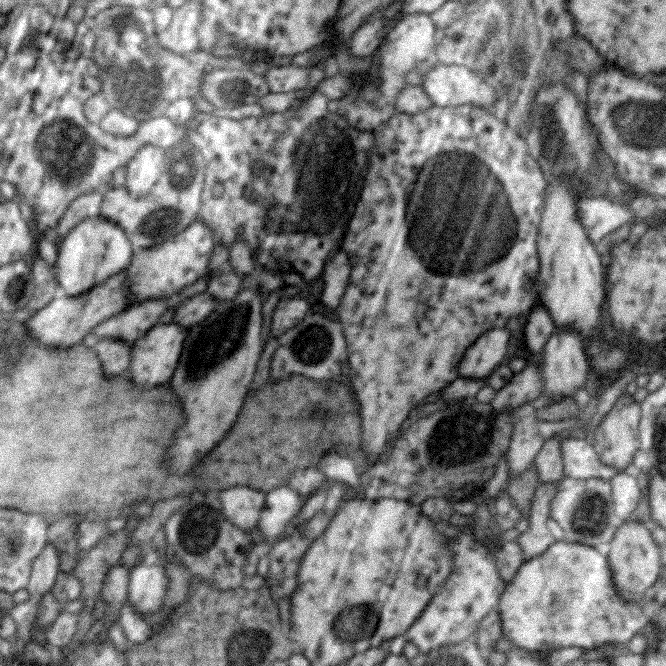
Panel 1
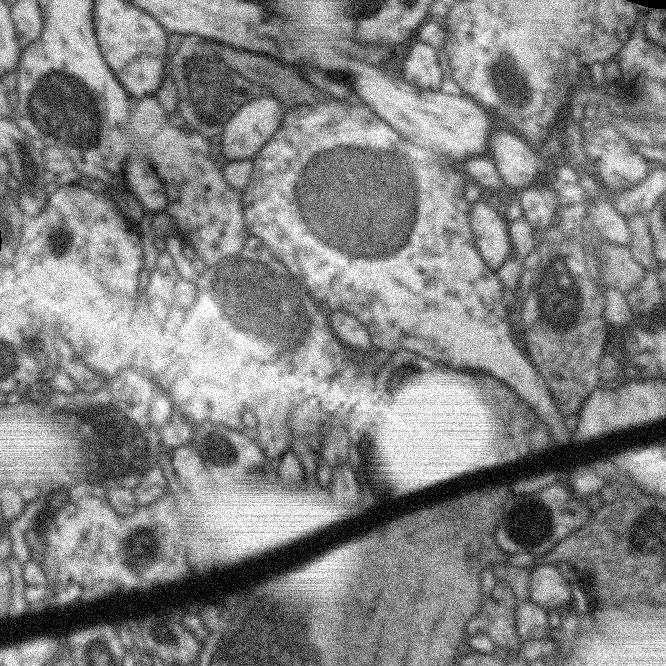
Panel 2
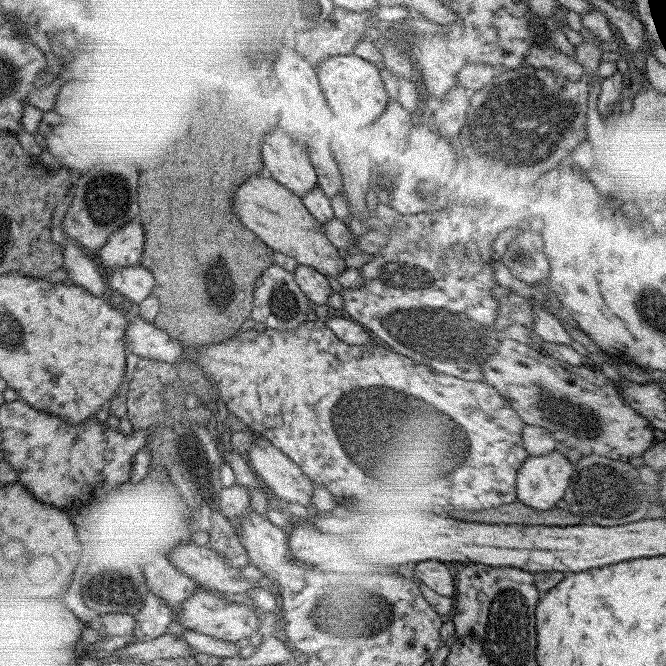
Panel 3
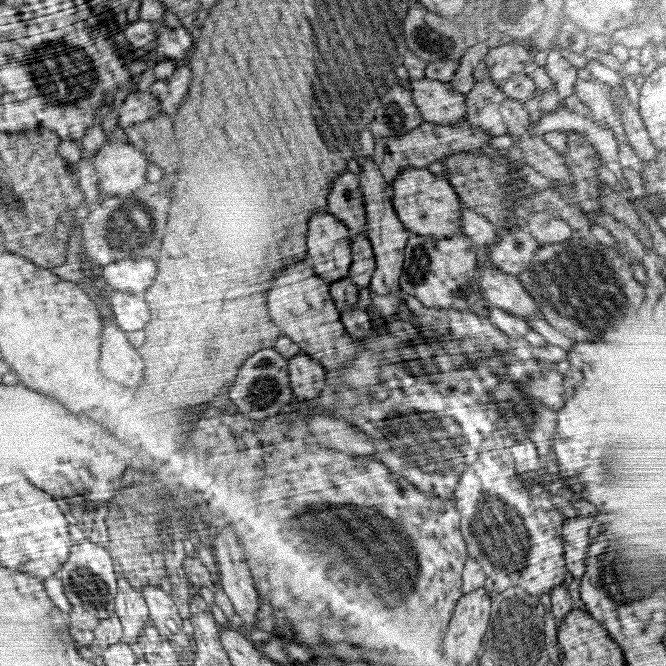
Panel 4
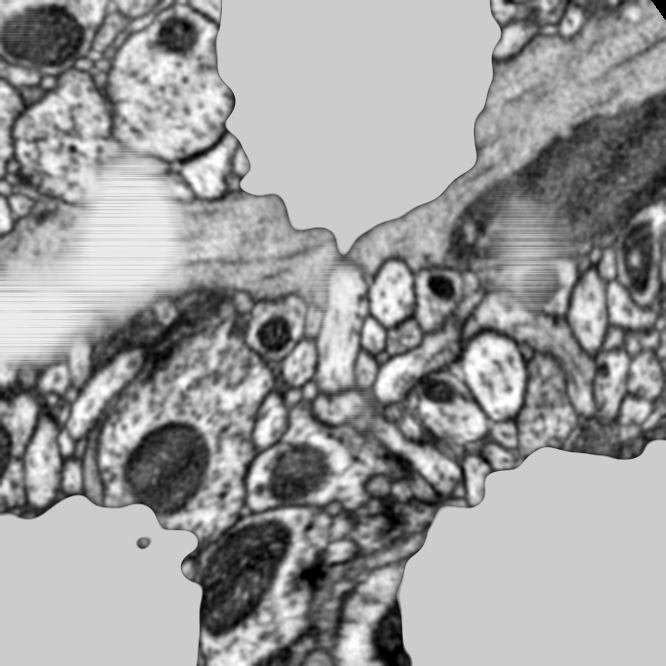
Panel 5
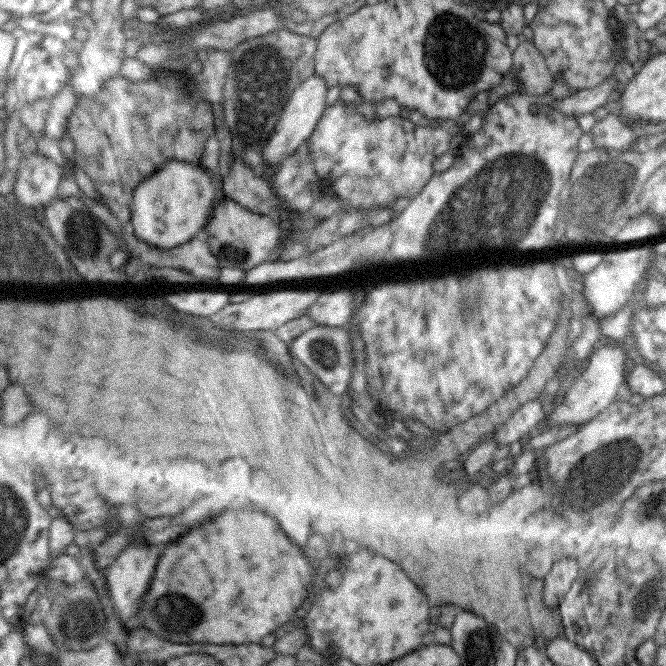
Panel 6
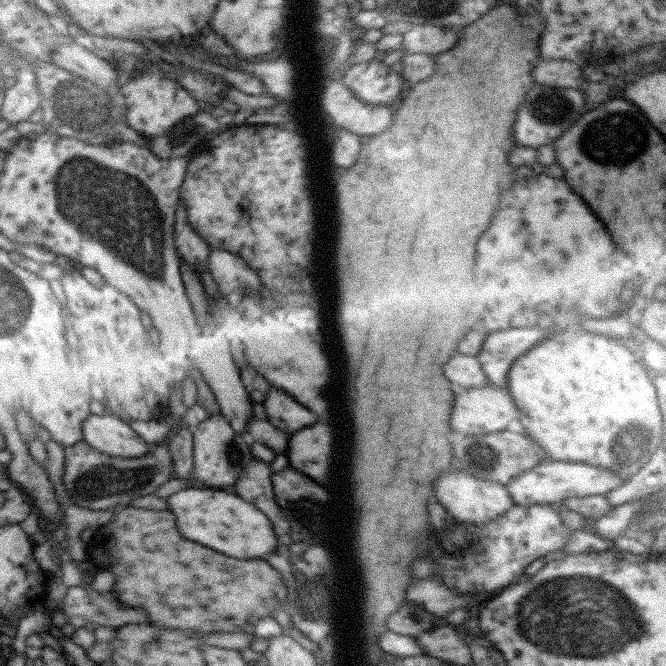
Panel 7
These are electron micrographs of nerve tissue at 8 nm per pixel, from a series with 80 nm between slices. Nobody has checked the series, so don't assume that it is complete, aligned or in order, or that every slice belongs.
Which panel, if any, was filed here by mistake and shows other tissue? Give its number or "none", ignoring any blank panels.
none

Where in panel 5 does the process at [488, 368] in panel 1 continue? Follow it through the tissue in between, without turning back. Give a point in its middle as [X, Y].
[114, 374]

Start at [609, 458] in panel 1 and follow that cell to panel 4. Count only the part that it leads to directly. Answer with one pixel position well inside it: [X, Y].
[159, 655]

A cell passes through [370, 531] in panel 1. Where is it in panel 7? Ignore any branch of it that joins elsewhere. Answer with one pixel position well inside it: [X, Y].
[589, 405]

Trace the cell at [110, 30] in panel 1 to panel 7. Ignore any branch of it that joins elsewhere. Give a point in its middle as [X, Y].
[104, 482]

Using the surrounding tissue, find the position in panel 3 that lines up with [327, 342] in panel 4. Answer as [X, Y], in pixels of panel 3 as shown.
[324, 259]

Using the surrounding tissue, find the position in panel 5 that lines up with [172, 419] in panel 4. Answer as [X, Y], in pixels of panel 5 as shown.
[205, 260]

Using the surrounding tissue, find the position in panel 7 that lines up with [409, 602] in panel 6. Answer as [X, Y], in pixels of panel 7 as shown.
[522, 211]

